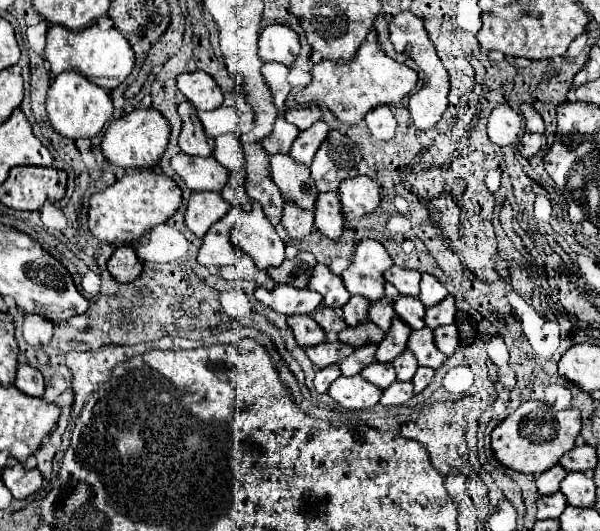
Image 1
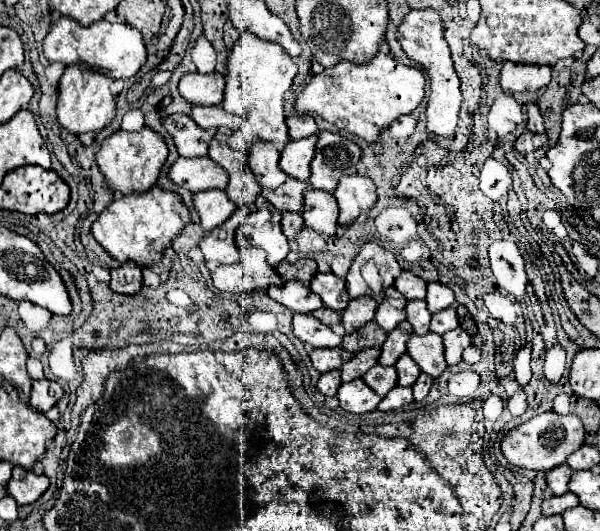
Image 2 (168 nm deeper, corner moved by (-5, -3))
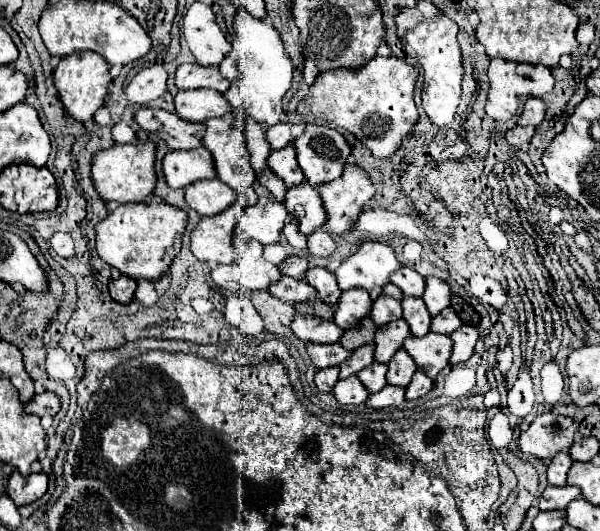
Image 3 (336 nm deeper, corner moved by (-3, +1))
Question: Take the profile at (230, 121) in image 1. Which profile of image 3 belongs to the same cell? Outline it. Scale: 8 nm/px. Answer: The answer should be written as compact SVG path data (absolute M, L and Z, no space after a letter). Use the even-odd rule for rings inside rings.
M179 90L175 94L175 114L189 122L205 122L207 118L225 116L231 110L223 94L215 90Z

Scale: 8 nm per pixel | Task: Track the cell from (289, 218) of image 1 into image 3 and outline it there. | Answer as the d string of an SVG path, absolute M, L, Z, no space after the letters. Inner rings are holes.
M315 230L307 238L307 246L313 256L321 256L321 258L329 258L335 250L335 242L333 242L331 234L327 234L325 230Z

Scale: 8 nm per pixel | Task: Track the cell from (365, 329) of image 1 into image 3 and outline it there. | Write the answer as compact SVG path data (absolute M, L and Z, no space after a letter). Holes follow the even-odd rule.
M365 316L357 326L345 330L345 334L341 336L339 344L347 350L355 350L363 344L373 344L373 336L375 336L377 326L373 324L373 320L369 316Z

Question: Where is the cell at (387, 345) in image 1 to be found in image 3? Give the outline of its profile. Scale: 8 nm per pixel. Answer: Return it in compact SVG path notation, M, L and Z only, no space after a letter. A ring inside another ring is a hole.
M403 318L381 326L375 332L375 360L377 362L389 362L409 334L411 334L409 326Z

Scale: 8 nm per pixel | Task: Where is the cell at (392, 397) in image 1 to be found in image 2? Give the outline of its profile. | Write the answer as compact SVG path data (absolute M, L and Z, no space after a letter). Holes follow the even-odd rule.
M395 386L381 402L379 402L379 410L395 410L401 408L405 404L413 402L413 392L411 388L403 388L403 386Z

